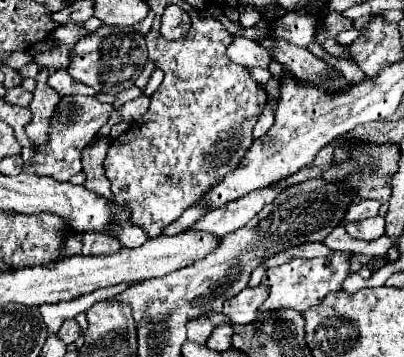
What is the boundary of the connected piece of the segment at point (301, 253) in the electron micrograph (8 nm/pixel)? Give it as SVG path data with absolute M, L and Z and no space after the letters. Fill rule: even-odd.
M312 242L312 244L300 244L296 248L288 248L272 258L266 258L262 262L264 268L276 266L276 264L284 264L290 262L292 258L320 258L320 256L332 256L332 250L324 244L324 242Z

